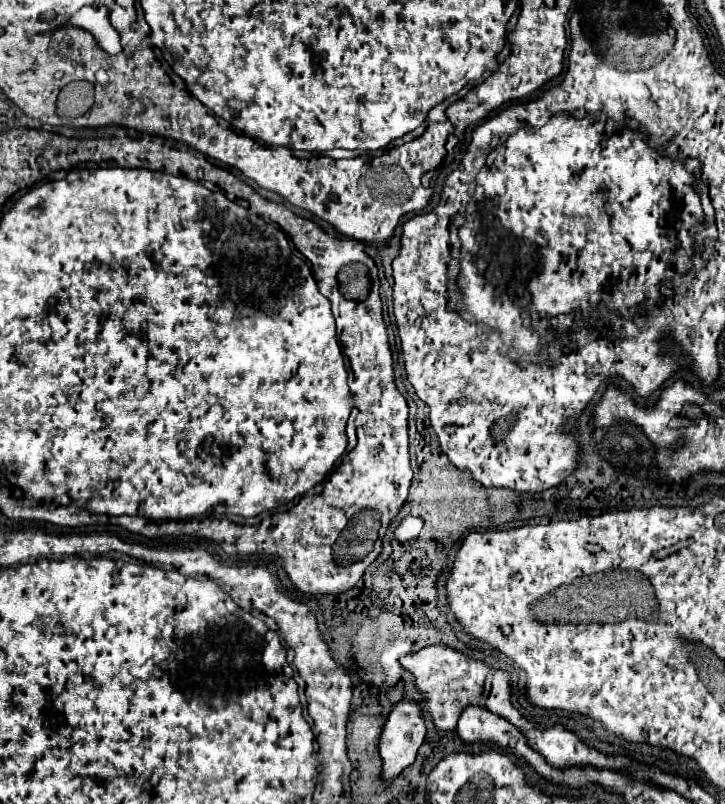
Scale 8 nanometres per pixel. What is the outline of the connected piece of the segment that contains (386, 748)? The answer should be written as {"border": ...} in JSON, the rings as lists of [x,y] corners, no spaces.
{"border":[[[409,700],[399,702],[389,714],[379,742],[379,756],[383,760],[381,778],[391,782],[411,766],[423,738],[425,722],[419,706]]]}

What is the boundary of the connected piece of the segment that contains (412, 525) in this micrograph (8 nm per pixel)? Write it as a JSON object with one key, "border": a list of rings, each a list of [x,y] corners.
{"border":[[[405,516],[397,528],[395,528],[395,538],[399,542],[407,542],[418,537],[424,521],[422,518]]]}

